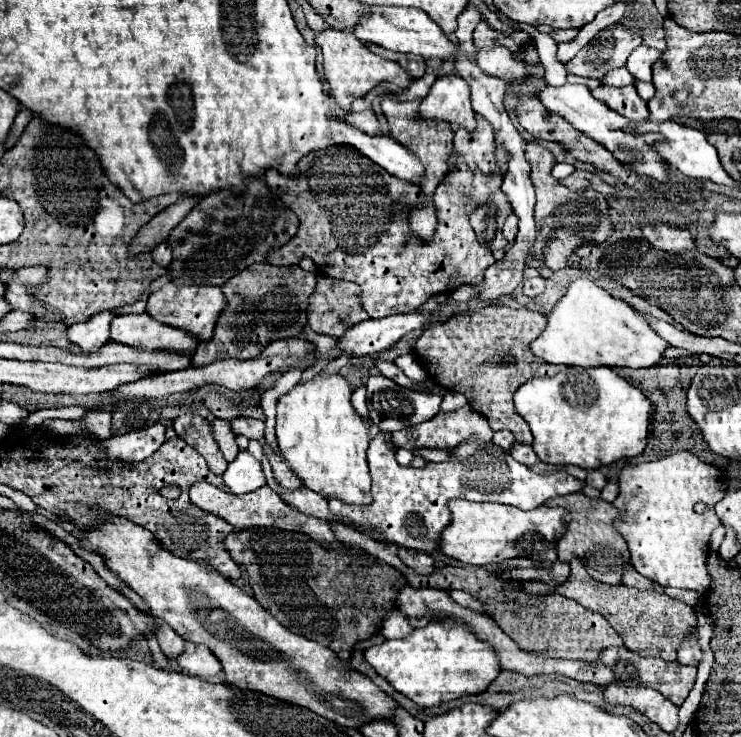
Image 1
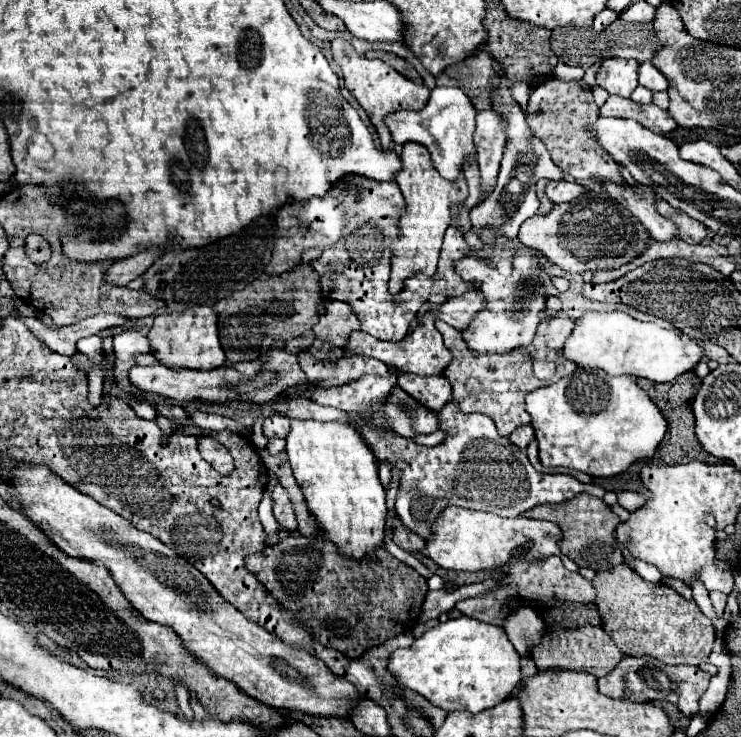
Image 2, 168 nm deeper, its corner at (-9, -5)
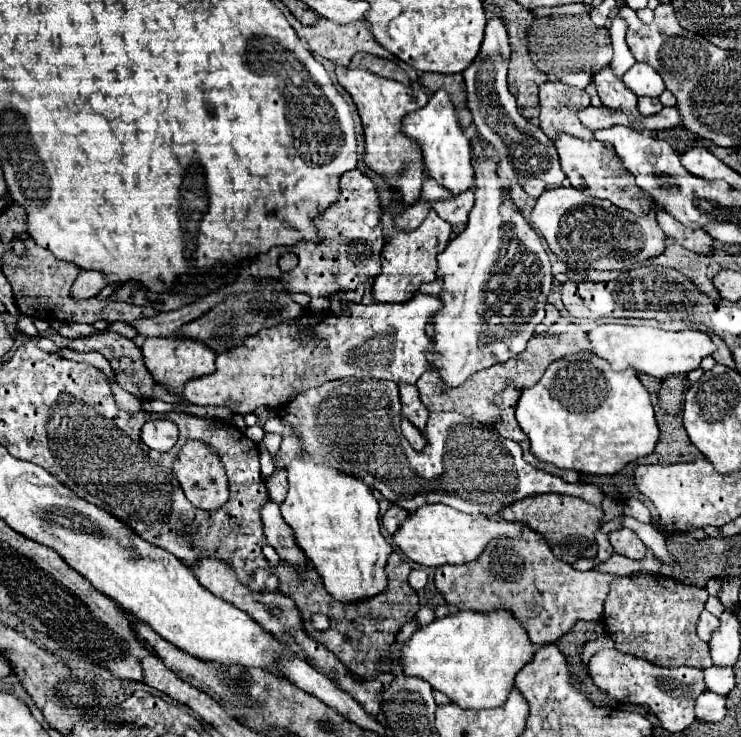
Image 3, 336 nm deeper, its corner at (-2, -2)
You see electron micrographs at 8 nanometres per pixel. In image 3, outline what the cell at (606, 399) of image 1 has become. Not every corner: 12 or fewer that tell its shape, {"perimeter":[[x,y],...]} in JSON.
{"perimeter":[[555,360],[515,416],[537,460],[617,474],[659,440],[633,368]]}

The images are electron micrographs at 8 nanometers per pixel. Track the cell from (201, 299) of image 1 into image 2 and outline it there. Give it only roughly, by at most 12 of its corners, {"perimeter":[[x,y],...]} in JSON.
{"perimeter":[[208,305],[158,315],[150,353],[174,371],[224,365]]}

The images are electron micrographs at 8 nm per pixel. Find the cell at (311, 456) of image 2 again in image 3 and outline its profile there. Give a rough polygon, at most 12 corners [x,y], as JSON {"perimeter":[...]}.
{"perimeter":[[301,452],[285,522],[335,600],[387,586],[393,546],[357,476]]}

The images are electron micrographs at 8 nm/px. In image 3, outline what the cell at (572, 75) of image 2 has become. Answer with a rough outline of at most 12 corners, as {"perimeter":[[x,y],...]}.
{"perimeter":[[587,72],[563,74],[559,82],[585,88],[591,80]]}

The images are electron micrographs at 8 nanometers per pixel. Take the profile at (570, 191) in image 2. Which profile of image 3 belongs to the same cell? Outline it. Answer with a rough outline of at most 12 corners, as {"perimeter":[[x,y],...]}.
{"perimeter":[[539,178],[523,184],[525,192],[533,198],[545,192],[547,184]]}

